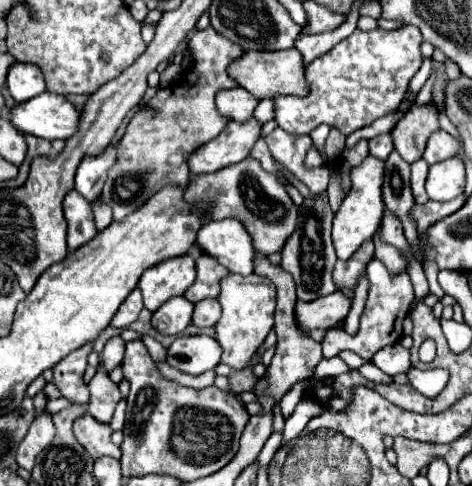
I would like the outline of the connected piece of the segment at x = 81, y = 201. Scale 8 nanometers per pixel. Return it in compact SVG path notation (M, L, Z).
M70 191L64 199L64 215L68 221L68 249L74 251L88 243L98 231L90 203L78 193Z

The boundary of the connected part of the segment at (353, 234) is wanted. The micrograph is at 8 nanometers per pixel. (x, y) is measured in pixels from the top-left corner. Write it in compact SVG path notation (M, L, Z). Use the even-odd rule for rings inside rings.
M368 155L362 161L362 165L352 169L352 189L348 197L342 201L340 211L334 217L334 227L332 227L332 239L334 239L338 259L350 259L362 247L362 243L374 237L374 233L382 225L382 217L384 217L382 181L384 181L384 161L382 159Z

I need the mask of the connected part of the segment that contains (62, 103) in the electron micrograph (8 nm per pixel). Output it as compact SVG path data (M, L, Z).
M48 91L12 109L12 125L16 125L16 129L46 141L70 139L78 131L78 123L78 109L66 97Z

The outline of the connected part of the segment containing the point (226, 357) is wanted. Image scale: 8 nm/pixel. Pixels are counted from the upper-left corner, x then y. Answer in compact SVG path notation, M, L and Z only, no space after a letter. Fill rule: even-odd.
M228 275L222 283L222 293L218 297L222 305L222 317L216 323L216 341L222 347L222 363L232 369L246 369L264 343L266 335L274 327L274 307L276 307L276 287L258 275Z

